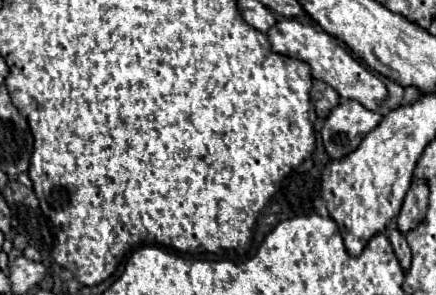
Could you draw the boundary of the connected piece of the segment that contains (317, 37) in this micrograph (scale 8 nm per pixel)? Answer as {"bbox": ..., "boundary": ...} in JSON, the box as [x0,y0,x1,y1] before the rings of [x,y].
{"bbox":[266,18,388,110],"boundary":[[[280,18],[278,24],[274,24],[274,28],[270,28],[270,32],[266,36],[272,46],[272,52],[288,56],[288,58],[298,58],[298,60],[310,64],[312,78],[330,84],[342,98],[358,100],[368,110],[376,110],[378,100],[384,100],[388,94],[384,82],[378,76],[374,76],[358,60],[354,60],[350,56],[350,52],[346,48],[342,48],[332,36],[328,36],[326,32],[318,32],[310,24],[302,24],[294,18]]]}

